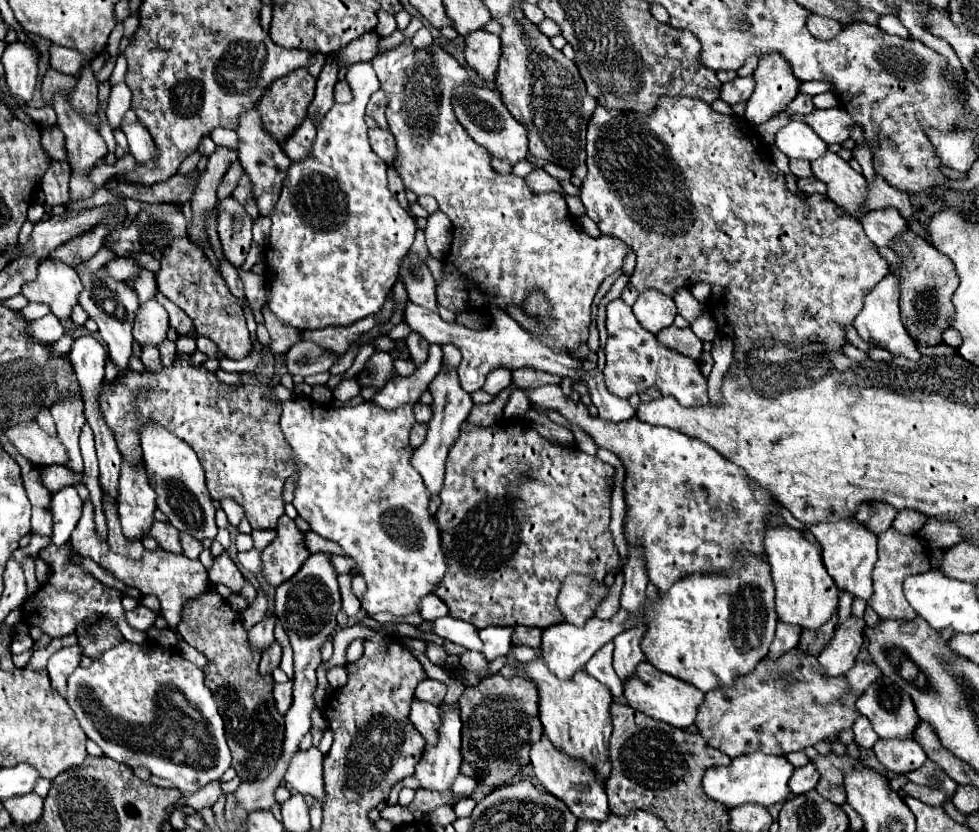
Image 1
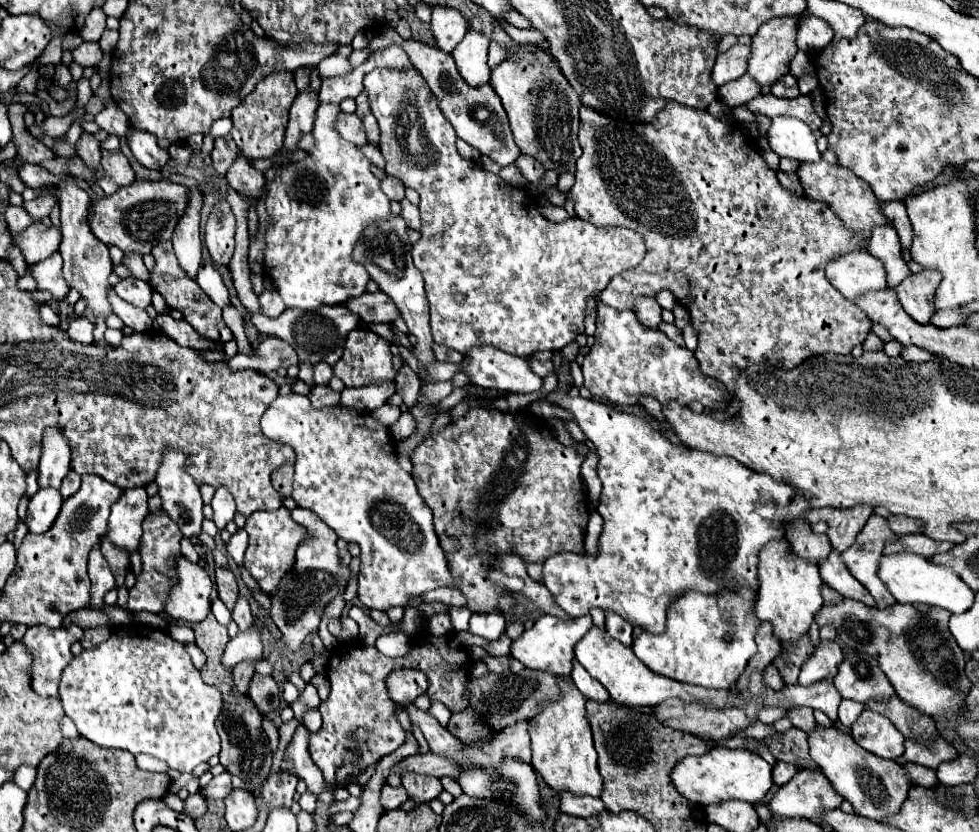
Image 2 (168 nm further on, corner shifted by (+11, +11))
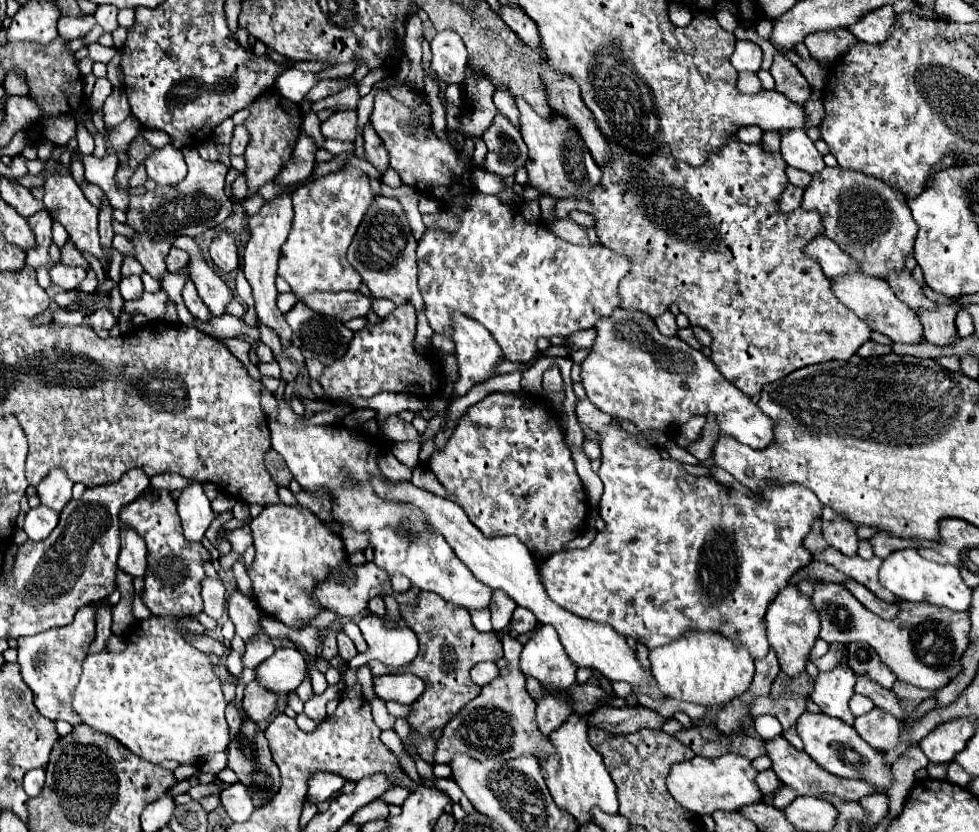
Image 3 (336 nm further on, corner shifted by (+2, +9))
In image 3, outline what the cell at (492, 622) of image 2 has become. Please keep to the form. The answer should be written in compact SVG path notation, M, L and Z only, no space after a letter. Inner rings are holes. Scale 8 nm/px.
M494 591L492 601L490 601L494 631L502 631L502 629L506 629L510 625L514 609L516 609L516 603L508 595L504 595L502 591Z

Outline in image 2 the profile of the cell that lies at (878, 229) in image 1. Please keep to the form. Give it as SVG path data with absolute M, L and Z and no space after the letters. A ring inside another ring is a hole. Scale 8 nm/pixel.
M883 225L883 227L873 227L871 239L867 243L867 251L877 257L885 271L887 271L887 287L895 289L905 277L911 275L907 263L901 257L901 245L899 237L893 225Z

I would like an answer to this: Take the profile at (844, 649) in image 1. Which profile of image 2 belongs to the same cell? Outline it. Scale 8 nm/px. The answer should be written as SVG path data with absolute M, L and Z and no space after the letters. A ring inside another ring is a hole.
M819 643L817 651L809 657L809 661L801 669L799 685L813 685L827 677L835 677L841 661L843 655L837 643Z

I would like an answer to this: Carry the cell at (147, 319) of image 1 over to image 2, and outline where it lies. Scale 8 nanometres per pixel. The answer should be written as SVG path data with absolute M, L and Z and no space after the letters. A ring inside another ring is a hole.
M127 277L127 279L119 281L113 289L115 289L115 293L117 293L121 299L125 299L127 303L131 303L131 305L135 305L135 307L145 309L145 307L151 303L151 293L153 293L153 289L151 289L149 283L145 283L145 281L141 281L141 279L135 281L135 277Z

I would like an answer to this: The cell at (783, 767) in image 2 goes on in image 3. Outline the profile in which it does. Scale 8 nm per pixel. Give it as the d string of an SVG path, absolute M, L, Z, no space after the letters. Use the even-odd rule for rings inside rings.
M766 769L766 771L762 771L760 775L758 775L758 779L756 779L756 783L758 783L758 787L760 787L760 791L764 793L764 795L770 795L770 793L776 793L778 789L780 789L780 779L776 777L776 773L772 771L772 769Z

